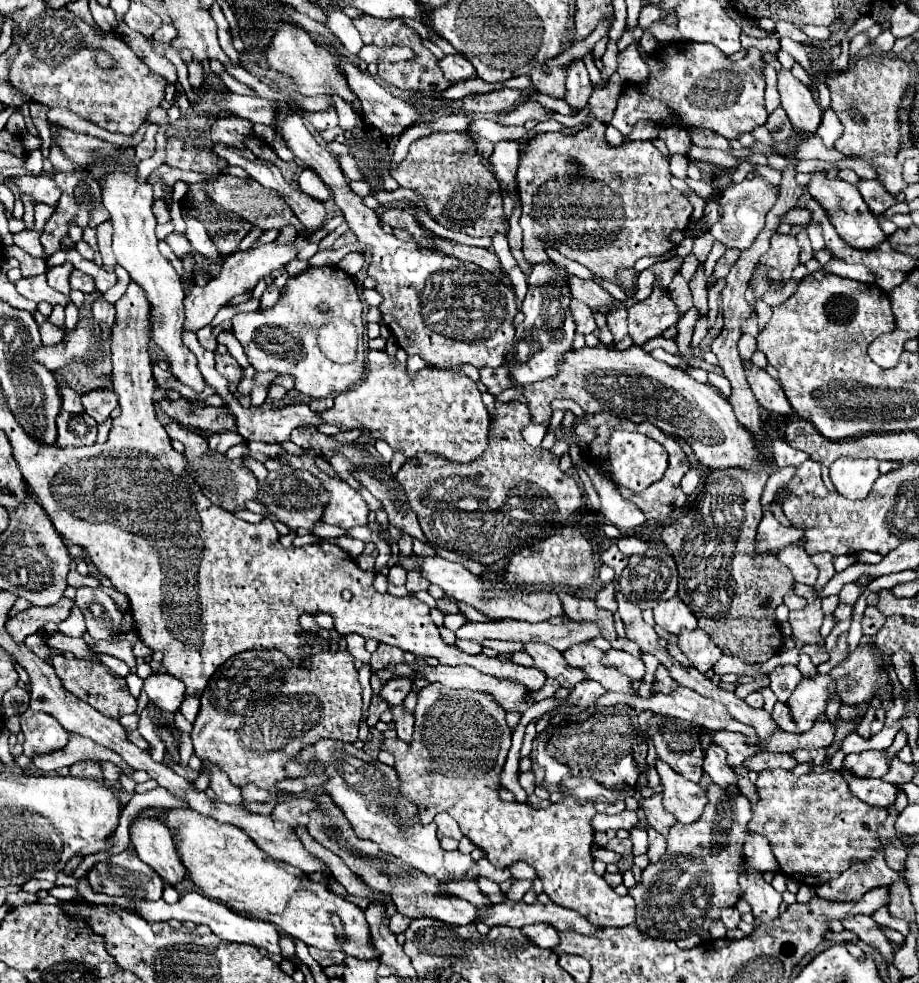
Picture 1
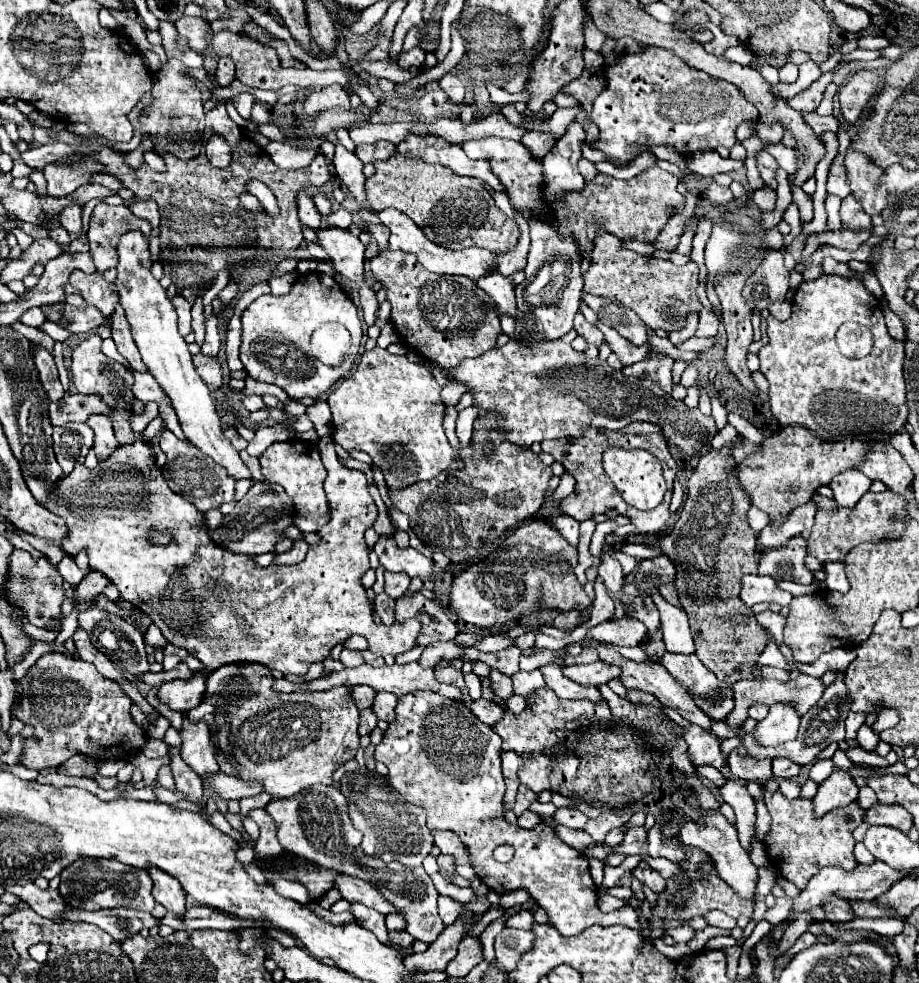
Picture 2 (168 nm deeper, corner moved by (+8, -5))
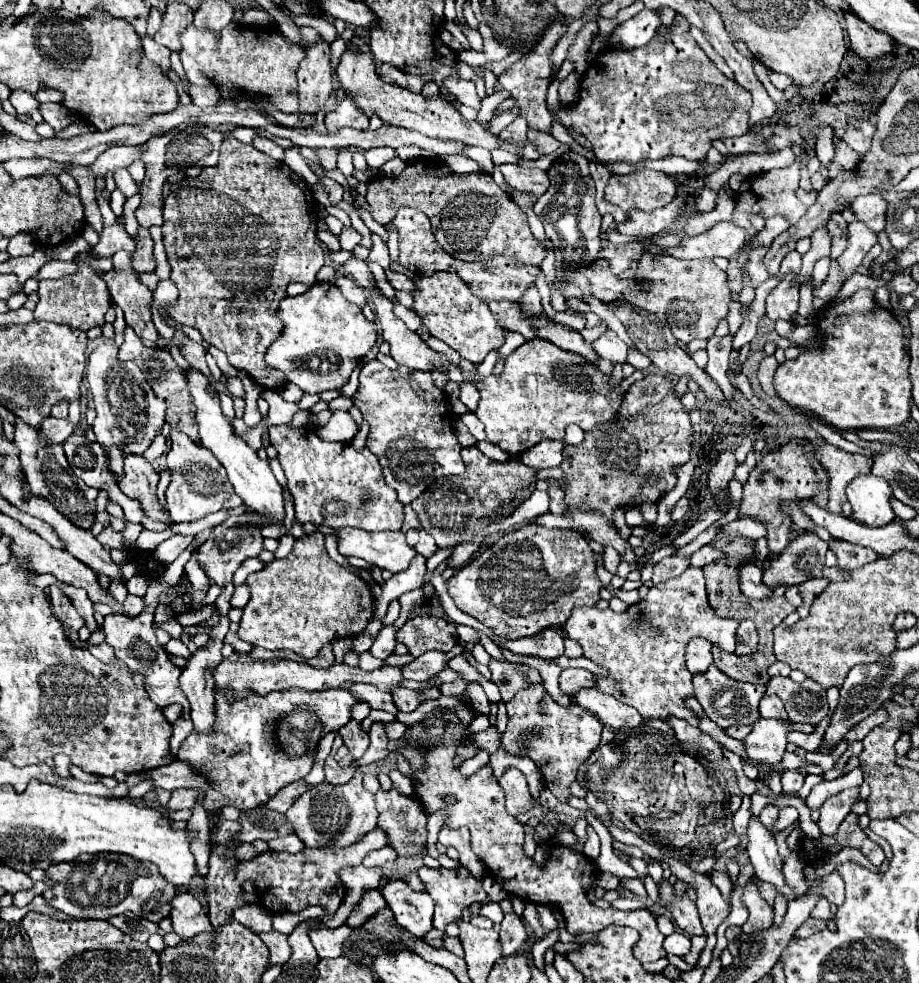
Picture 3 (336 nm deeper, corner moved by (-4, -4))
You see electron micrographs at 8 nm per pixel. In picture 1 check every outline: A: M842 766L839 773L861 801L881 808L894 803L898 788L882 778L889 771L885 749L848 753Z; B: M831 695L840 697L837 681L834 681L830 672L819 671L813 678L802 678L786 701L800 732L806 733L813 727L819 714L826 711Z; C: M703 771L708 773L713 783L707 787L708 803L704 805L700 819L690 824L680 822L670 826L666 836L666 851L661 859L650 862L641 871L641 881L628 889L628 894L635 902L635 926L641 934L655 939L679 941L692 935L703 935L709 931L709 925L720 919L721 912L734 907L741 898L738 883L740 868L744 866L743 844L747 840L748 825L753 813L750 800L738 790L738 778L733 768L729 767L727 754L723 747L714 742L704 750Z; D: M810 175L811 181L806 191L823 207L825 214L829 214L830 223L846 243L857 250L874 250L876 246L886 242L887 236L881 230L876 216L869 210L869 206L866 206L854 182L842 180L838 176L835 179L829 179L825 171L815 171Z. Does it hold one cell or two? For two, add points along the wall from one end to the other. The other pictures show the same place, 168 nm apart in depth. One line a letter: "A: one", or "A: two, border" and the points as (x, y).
A: two, border (843, 766), (858, 777), (881, 778)
B: one
C: two, border (713, 783), (715, 782), (724, 788), (728, 785), (736, 786)
D: one

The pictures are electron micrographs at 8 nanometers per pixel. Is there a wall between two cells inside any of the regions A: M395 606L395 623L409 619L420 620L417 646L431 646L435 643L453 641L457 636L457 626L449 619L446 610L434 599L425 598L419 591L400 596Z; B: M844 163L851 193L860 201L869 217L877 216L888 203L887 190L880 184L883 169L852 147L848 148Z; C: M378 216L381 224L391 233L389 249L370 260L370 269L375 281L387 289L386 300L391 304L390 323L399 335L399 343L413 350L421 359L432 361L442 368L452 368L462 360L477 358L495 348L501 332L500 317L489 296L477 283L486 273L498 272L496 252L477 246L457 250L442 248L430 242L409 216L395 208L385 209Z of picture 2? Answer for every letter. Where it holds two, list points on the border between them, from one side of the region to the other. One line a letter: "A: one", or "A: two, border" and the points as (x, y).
A: one
B: one
C: two, border (388, 250), (406, 251), (411, 253), (429, 271), (437, 274), (464, 275), (476, 283)

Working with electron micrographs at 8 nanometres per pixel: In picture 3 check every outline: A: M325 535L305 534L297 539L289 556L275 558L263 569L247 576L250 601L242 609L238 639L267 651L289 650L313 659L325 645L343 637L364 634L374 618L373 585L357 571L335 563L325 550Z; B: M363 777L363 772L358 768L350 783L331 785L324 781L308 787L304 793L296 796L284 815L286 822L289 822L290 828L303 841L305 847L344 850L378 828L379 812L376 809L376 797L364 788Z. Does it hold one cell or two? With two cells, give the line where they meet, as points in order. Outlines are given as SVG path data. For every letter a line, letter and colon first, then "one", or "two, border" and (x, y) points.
A: one
B: one

